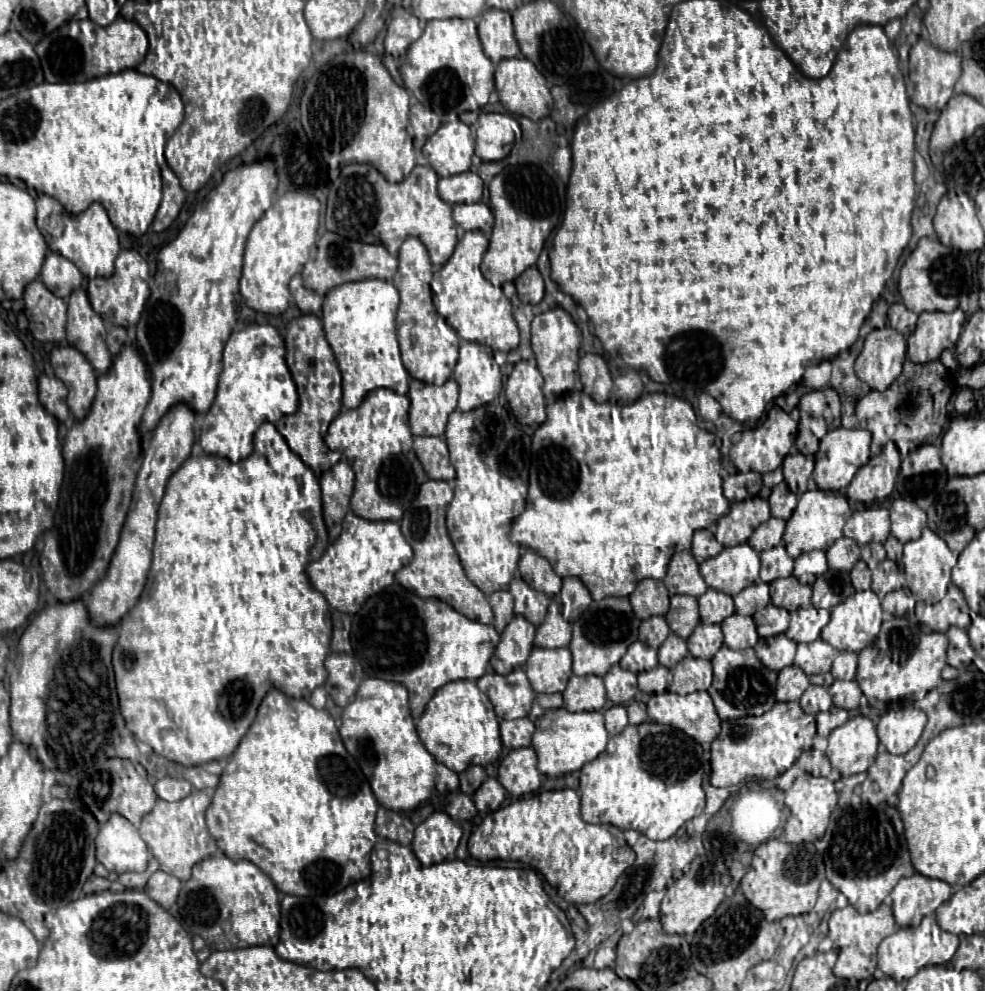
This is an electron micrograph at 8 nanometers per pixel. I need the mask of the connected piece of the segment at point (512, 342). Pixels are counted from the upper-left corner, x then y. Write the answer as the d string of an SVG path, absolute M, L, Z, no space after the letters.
M468 231L456 245L452 257L440 271L432 277L432 293L434 293L434 305L436 311L450 321L450 325L456 329L456 333L472 343L486 345L490 349L498 351L512 351L518 347L520 335L518 325L512 315L512 303L504 295L502 285L494 287L488 279L484 279L480 271L482 257L488 249L488 239L482 235L482 231Z

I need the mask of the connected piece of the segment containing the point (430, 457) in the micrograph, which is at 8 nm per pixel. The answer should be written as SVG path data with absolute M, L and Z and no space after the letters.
M414 437L414 451L430 479L448 483L456 479L444 437Z

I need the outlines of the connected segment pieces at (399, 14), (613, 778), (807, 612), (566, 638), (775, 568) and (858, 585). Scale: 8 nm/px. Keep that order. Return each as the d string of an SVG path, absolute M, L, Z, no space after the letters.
M400 9L400 11L392 11L392 19L388 23L388 33L384 39L386 45L386 53L390 53L394 59L402 59L408 51L408 47L422 35L422 25L420 21Z
M644 721L640 725L628 725L620 735L608 741L604 753L594 761L586 763L580 773L582 791L582 819L586 823L610 823L620 829L634 829L648 839L668 839L678 827L688 819L704 811L704 789L702 789L702 761L698 767L698 753L702 757L702 747L688 737L684 731L670 725Z
M806 607L806 609L792 613L792 621L790 621L786 635L796 643L802 643L802 641L810 643L820 637L820 633L828 621L830 621L830 611Z
M552 601L548 607L548 615L544 623L536 629L534 645L554 649L554 647L568 647L572 639L572 625L562 617L560 603Z
M782 545L772 547L768 551L760 553L760 561L762 561L762 569L760 569L760 579L770 583L778 577L790 577L792 569L794 569L794 561L792 557L786 553L786 549Z
M858 561L854 565L854 569L850 571L850 577L852 577L852 585L856 591L866 591L872 585L872 571L868 569L864 561Z

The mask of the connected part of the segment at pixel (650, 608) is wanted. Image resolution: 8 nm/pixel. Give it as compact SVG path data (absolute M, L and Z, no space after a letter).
M642 579L636 585L636 591L630 595L634 615L638 619L648 619L652 615L666 615L670 609L668 589L662 581Z

